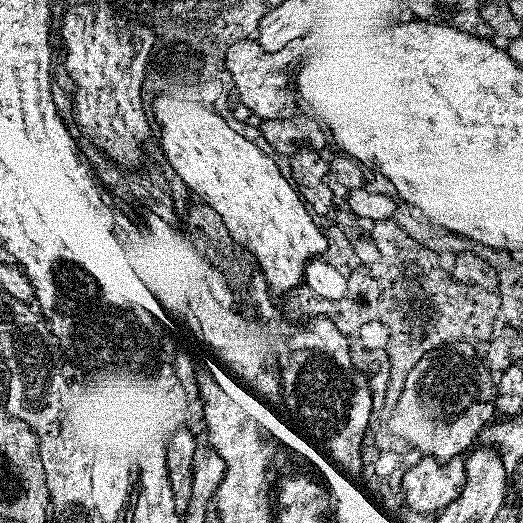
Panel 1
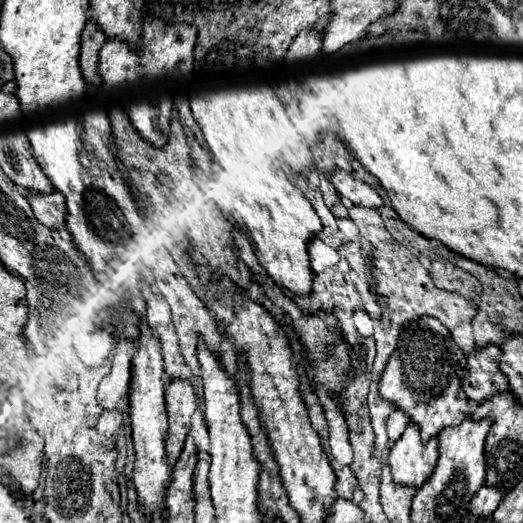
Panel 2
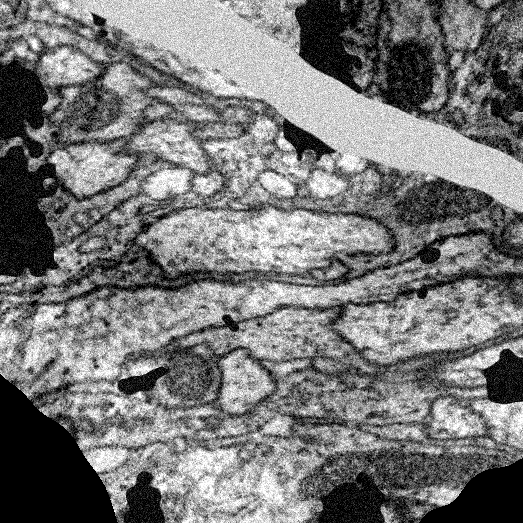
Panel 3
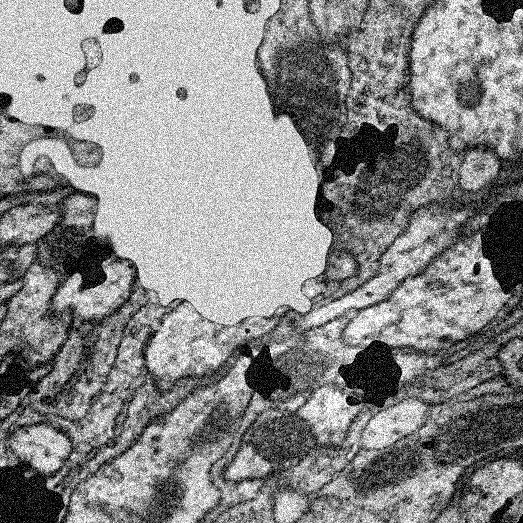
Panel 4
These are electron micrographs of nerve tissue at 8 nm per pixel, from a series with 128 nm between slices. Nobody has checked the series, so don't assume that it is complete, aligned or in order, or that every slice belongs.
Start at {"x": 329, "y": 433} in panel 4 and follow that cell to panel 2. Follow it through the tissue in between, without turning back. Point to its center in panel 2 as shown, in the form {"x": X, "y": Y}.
{"x": 180, "y": 402}

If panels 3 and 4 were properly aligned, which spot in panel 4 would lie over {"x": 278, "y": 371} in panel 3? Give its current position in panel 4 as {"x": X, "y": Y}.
{"x": 339, "y": 391}

